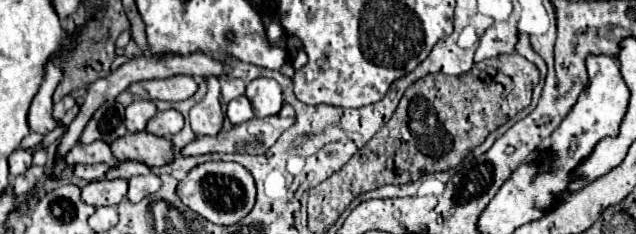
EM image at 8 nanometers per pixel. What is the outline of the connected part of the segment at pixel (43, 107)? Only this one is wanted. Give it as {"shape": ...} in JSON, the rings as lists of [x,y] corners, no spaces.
{"shape":[[[56,58],[46,66],[46,76],[44,82],[38,90],[38,94],[34,96],[30,110],[28,110],[28,126],[32,132],[46,136],[48,132],[52,132],[58,122],[52,118],[52,94],[58,86],[58,82],[62,80],[62,70],[56,64]]]}

